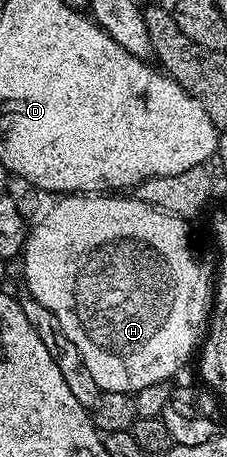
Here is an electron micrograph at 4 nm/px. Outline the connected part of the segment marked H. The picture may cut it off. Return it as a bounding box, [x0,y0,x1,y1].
[22,194,210,394]

